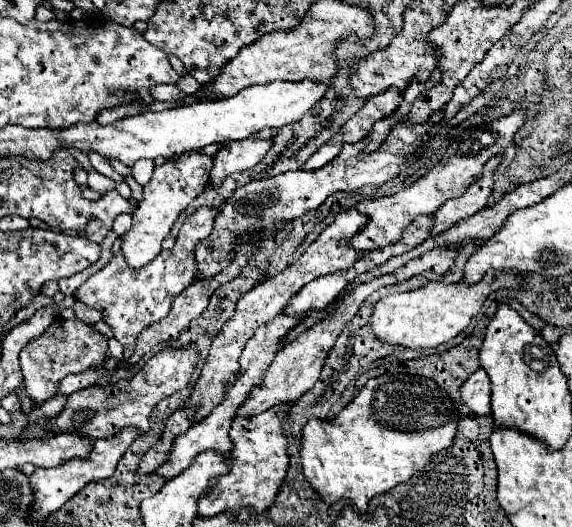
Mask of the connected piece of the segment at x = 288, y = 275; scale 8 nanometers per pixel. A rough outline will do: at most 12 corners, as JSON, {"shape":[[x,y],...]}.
{"shape":[[344,209],[276,277],[246,293],[192,391],[194,421],[222,401],[254,331],[312,279],[350,269],[366,215]]}

